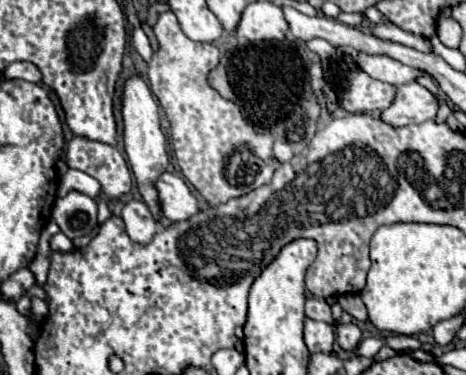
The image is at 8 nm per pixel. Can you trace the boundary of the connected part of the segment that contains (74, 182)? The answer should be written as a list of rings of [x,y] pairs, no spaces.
[[[68,170],[64,176],[62,176],[62,182],[58,186],[58,196],[66,196],[68,192],[72,190],[78,190],[82,194],[88,194],[90,198],[96,198],[100,194],[100,184],[96,178],[88,176],[86,172],[80,172],[80,170]]]

